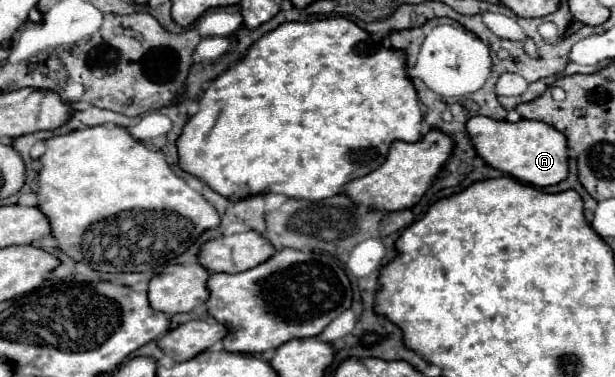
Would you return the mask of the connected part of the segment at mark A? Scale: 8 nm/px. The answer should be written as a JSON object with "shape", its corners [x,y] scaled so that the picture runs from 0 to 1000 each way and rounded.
{"shape":[[[767,310],[758,326],[761,363],[777,401],[777,411],[803,448],[868,496],[904,491],[924,464],[924,411],[920,411],[920,363],[904,347],[898,332],[881,321],[807,321],[797,310]]]}

